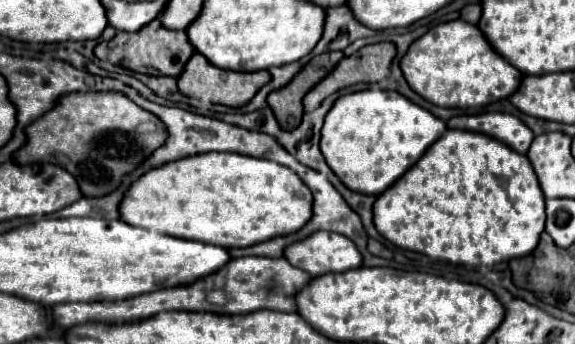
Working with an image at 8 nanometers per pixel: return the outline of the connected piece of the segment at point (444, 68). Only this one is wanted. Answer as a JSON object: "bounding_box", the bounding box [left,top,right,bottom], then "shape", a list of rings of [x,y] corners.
{"bounding_box":[400,21,522,107],"shape":[[[450,21],[414,41],[400,61],[408,85],[440,107],[482,107],[510,97],[522,83],[522,73],[500,57],[484,33],[466,21]]]}

